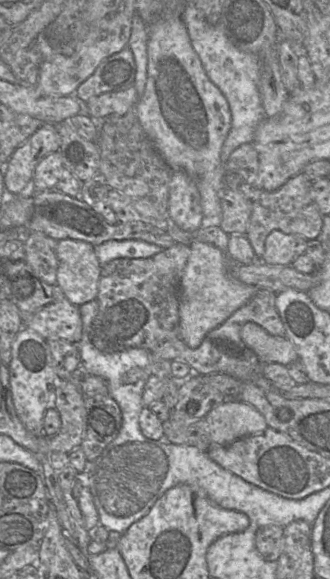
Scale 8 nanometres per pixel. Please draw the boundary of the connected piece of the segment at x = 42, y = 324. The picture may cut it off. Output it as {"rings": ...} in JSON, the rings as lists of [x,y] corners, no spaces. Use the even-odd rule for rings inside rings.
{"rings":[[[67,298],[49,304],[24,323],[45,340],[64,340],[78,344],[82,338],[83,325],[79,307]]]}

